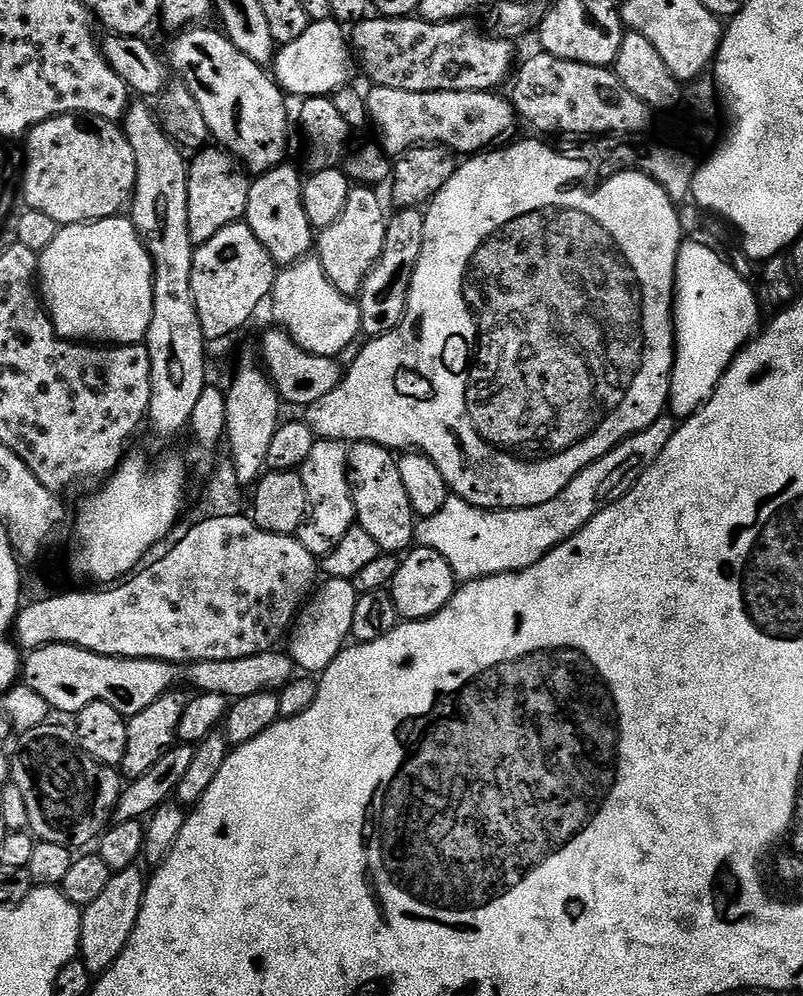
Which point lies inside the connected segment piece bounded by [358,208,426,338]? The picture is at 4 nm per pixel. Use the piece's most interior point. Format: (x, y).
(383, 299)

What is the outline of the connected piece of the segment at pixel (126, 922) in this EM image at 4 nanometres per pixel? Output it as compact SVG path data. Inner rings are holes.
M135 867L115 873L110 878L106 891L95 902L90 902L88 908L83 909L80 918L80 950L78 956L94 974L103 974L110 966L114 966L114 962L120 957L122 950L126 950L126 942L130 942L130 934L134 934L138 914L142 910L146 883L145 873L142 874L140 871L139 867Z

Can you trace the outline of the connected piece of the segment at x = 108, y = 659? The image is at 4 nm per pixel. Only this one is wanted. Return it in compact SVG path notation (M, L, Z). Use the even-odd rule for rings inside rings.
M47 644L45 648L31 649L22 660L22 684L34 690L48 703L49 709L75 714L90 702L110 702L118 714L131 718L134 714L142 714L146 706L158 702L167 692L173 691L180 680L181 669L170 660L124 660L120 656L99 656L85 648L69 644Z

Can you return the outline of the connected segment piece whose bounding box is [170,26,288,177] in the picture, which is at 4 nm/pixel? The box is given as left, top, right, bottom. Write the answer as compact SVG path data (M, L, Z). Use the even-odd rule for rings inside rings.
M192 26L181 31L180 36L172 44L172 60L170 68L188 87L194 102L198 102L198 110L202 110L202 118L206 118L208 135L219 147L230 153L234 159L253 177L285 163L288 152L288 108L284 105L286 93L270 75L269 69L258 62L250 62L234 42L230 42L223 31L212 28Z

